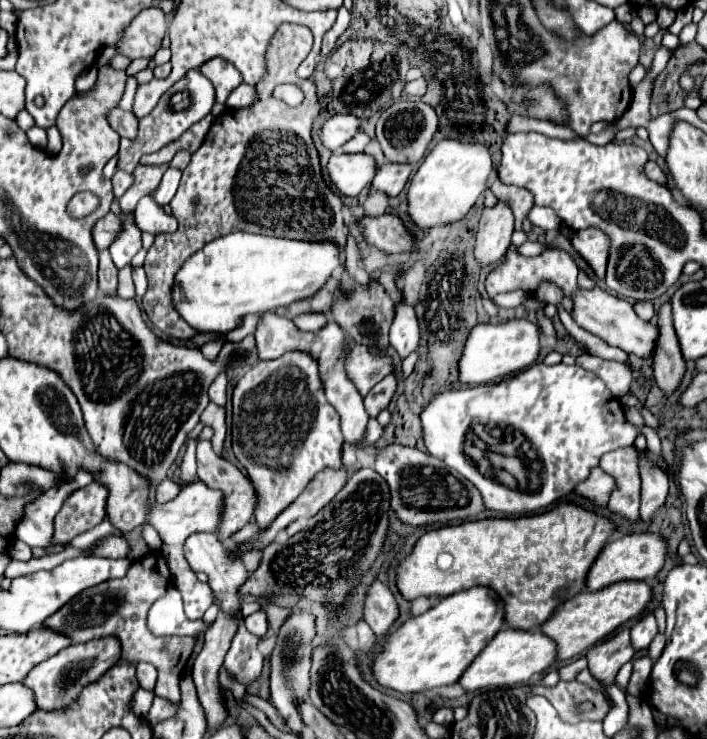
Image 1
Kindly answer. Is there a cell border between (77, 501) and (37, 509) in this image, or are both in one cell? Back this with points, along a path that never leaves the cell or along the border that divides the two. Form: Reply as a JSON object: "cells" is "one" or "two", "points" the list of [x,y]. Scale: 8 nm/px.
{"cells":"two","points":[[54,547],[53,543],[51,543],[51,537],[53,536],[55,515],[60,511],[64,500],[71,491],[83,488],[94,480]]}

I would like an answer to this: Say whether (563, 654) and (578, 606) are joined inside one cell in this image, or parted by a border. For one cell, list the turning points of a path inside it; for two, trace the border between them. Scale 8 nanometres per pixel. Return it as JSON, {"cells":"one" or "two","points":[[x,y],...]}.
{"cells":"one","points":[[563,629]]}

